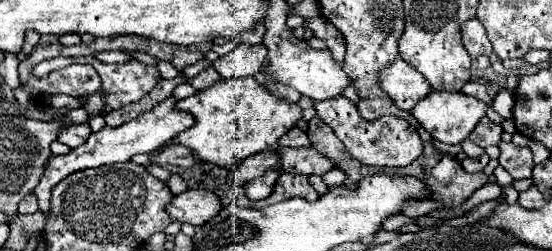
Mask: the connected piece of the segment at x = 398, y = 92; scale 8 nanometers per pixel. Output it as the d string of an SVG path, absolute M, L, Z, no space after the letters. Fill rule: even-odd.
M396 58L392 64L388 64L378 74L380 90L396 104L400 110L410 110L422 96L428 96L432 92L430 84L426 84L426 78L410 68L402 58Z

